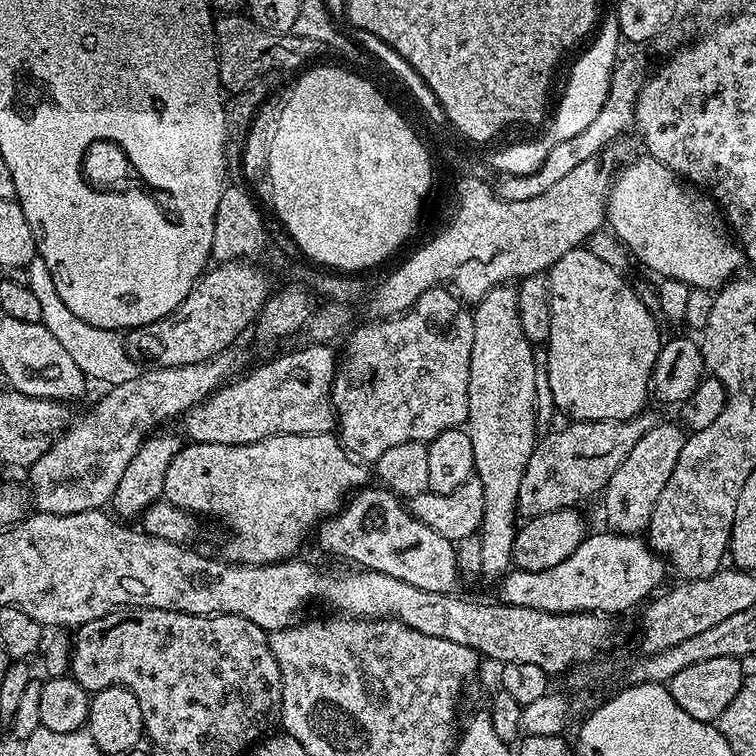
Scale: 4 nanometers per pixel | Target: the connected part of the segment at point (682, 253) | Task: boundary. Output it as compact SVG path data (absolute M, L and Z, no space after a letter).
M640 154L633 164L628 164L620 173L615 173L614 179L611 181L608 198L606 201L606 224L612 233L614 233L619 240L628 249L633 257L636 256L649 268L652 272L657 272L657 277L665 280L677 280L683 284L688 285L689 288L707 288L709 290L719 290L729 283L733 278L741 275L740 267L745 267L746 257L744 249L740 247L739 243L734 239L726 221L723 212L716 204L711 196L705 194L701 189L683 181L680 177L674 174L674 170L670 170L666 166L662 166L662 162L658 162L653 156L647 154Z

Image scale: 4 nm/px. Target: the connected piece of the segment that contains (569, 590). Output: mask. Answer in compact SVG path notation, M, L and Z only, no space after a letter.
M603 531L585 535L578 550L574 550L566 562L550 566L550 570L530 572L516 568L509 571L498 584L499 603L543 612L594 612L609 618L616 618L619 612L628 612L631 608L639 609L661 587L659 584L666 573L665 561L640 536Z

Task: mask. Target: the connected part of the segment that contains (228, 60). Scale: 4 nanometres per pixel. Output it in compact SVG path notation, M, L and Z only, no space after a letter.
M244 14L221 15L216 20L216 38L220 84L230 94L248 89L254 81L271 75L278 68L299 71L312 61L327 57L324 55L330 52L323 41L299 37L293 33L266 31Z

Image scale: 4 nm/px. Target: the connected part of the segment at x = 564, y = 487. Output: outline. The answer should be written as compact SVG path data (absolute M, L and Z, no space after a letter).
M645 410L639 416L631 416L629 420L578 420L565 423L561 432L549 431L548 437L541 439L538 446L530 454L530 462L526 462L526 474L522 474L522 486L518 486L518 502L516 511L521 517L541 516L543 512L553 512L563 508L576 508L579 500L587 496L603 493L604 487L614 478L614 470L626 462L626 454L634 450L634 445L642 434L646 434L658 423L658 416L651 410Z

